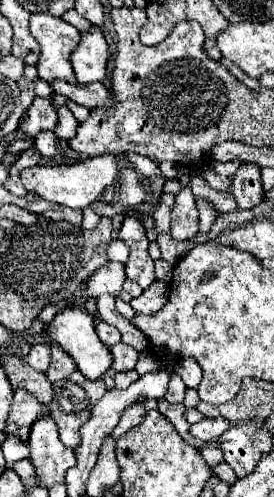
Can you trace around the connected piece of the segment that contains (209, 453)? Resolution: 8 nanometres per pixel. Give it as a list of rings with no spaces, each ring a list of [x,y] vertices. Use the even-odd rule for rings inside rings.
[[[200,447],[198,449],[201,455],[204,455],[204,461],[208,465],[216,465],[216,463],[222,463],[222,453],[218,447]]]

